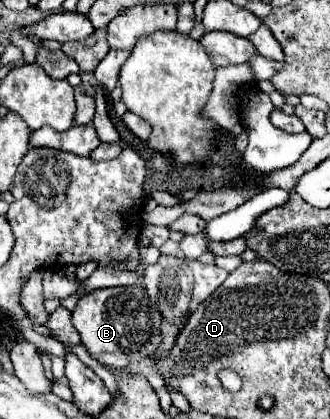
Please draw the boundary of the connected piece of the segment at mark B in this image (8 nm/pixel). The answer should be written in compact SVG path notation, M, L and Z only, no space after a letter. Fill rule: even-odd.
M143 285L99 289L95 293L81 297L73 311L73 327L79 331L81 343L87 347L87 351L93 359L97 359L101 365L105 365L109 369L123 369L145 357L153 357L157 347L161 345L161 321L163 321L163 317L159 313L159 309L155 309L155 305L151 305L151 299L147 297L147 291Z

